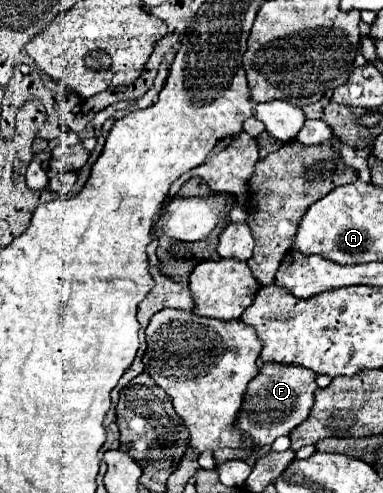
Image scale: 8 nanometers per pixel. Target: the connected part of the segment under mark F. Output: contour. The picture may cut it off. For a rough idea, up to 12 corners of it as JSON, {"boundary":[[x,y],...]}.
{"boundary":[[263,362],[235,428],[271,446],[309,416],[317,376]]}

